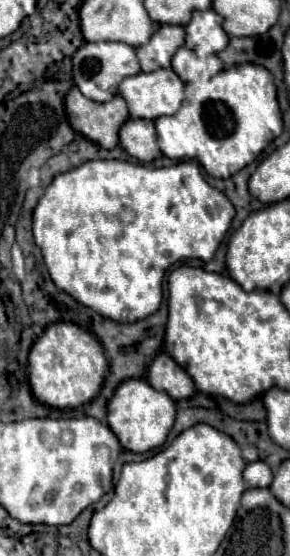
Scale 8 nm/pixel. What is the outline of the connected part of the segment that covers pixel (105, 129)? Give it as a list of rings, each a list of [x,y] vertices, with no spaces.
[[[74,87],[66,95],[66,115],[74,131],[104,149],[114,149],[118,145],[118,131],[128,121],[128,107],[120,95],[108,103],[96,103]]]

